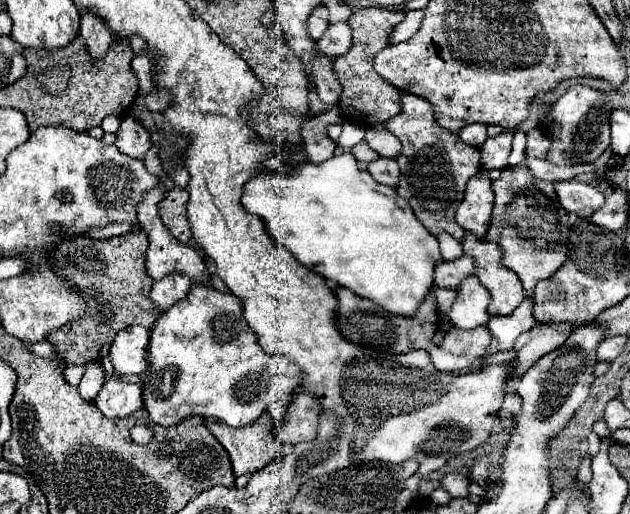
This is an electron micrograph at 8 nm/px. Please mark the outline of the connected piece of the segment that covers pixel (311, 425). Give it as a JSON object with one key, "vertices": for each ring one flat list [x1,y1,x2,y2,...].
{"vertices":[[300,390,294,402,284,408,272,404,268,412,272,417,286,416,284,428,279,430,278,439,284,444,300,444,306,440,314,440,318,434,318,416,320,416,320,402,306,390]]}

